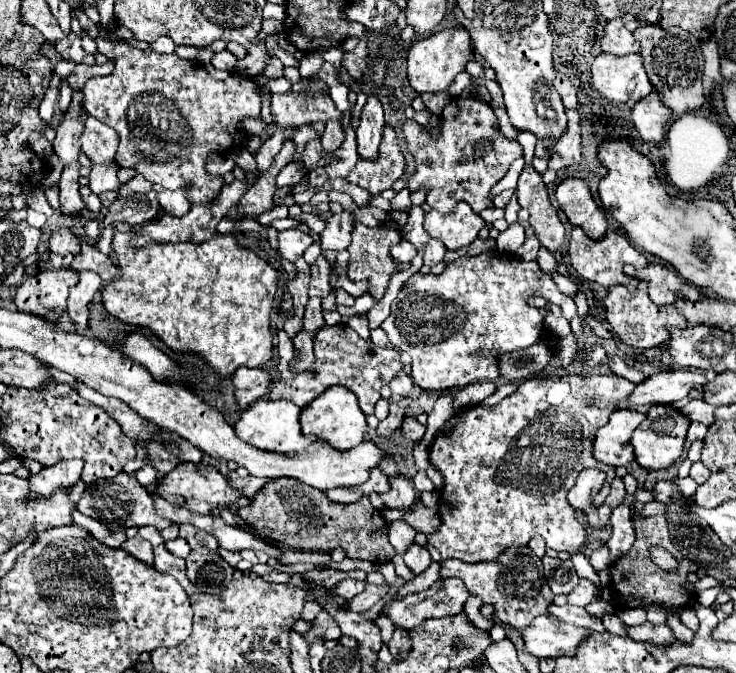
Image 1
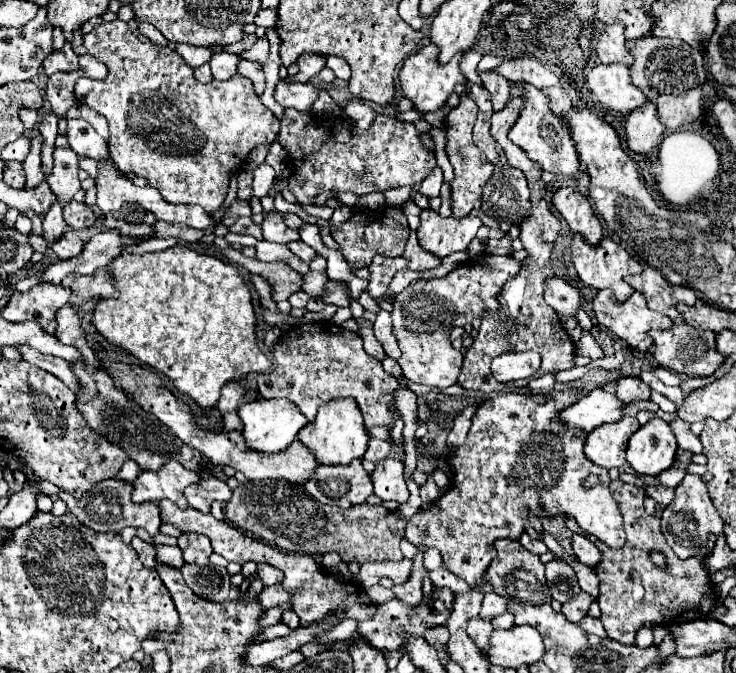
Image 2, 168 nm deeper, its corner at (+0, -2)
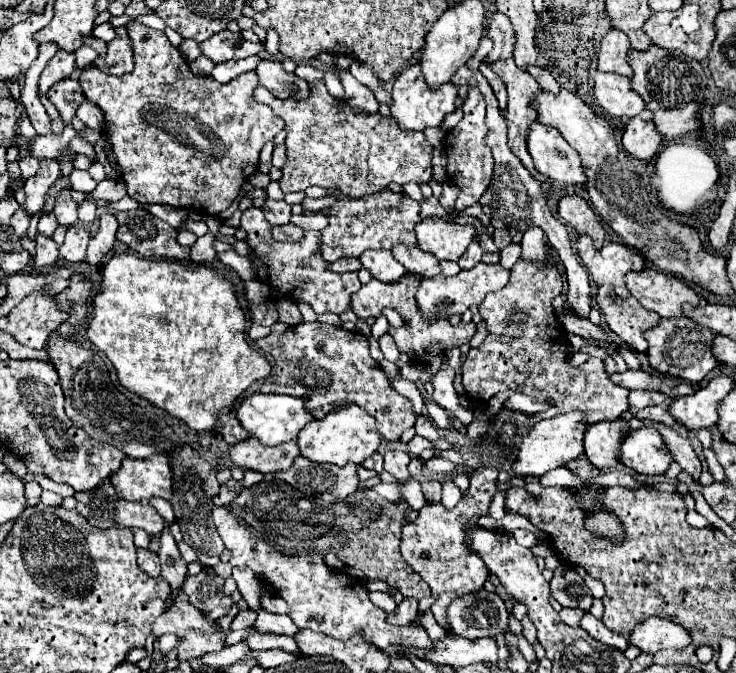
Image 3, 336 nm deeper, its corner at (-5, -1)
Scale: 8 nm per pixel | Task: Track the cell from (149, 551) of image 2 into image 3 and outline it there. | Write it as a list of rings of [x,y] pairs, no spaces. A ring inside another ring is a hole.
[[[137,549],[137,563],[139,563],[139,567],[141,567],[147,575],[159,577],[161,565],[159,565],[157,553],[153,553],[153,551],[149,551],[149,549]]]

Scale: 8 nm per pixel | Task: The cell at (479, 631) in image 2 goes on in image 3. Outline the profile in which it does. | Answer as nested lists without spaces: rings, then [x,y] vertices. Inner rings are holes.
[[[477,591],[453,601],[447,609],[451,631],[459,637],[503,633],[509,627],[509,613],[495,591]]]

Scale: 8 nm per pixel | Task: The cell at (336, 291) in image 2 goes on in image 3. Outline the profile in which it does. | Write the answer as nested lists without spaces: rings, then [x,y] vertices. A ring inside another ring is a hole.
[[[251,207],[243,211],[241,215],[241,229],[247,231],[247,243],[251,245],[249,257],[253,261],[254,270],[259,273],[259,281],[267,283],[271,287],[271,299],[289,299],[289,301],[307,301],[315,313],[345,313],[351,309],[351,295],[359,291],[361,283],[357,279],[357,273],[333,273],[329,271],[327,261],[319,255],[319,231],[305,231],[303,241],[299,243],[277,243],[271,235],[271,227],[267,219],[263,217],[261,209]]]

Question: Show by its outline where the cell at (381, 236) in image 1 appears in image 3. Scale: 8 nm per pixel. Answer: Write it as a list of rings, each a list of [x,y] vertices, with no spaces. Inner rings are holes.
[[[329,191],[339,201],[329,211],[329,225],[321,231],[321,255],[327,263],[343,257],[359,257],[367,249],[393,249],[395,245],[413,247],[413,227],[419,221],[419,203],[405,193],[375,193],[363,199],[347,199],[339,191]]]

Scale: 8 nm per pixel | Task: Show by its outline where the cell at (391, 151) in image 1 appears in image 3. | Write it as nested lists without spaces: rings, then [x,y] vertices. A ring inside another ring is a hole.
[[[323,81],[311,83],[311,95],[303,101],[277,99],[263,85],[253,91],[257,103],[269,105],[285,121],[287,163],[279,181],[283,193],[305,191],[319,185],[339,189],[343,195],[359,199],[385,191],[389,183],[429,183],[433,145],[419,131],[403,131],[395,119],[383,115],[363,115],[329,95]]]

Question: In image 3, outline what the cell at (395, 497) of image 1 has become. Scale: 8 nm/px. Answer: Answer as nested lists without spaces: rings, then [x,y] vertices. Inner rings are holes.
[[[389,449],[385,455],[385,471],[389,471],[399,483],[405,483],[409,481],[409,471],[407,471],[407,465],[409,465],[409,453],[403,451],[403,449]]]

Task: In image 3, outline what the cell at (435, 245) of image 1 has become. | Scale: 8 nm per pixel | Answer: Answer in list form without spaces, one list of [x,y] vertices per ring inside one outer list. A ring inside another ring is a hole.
[[[397,245],[393,249],[393,255],[399,263],[405,265],[405,269],[413,275],[419,275],[419,277],[433,277],[437,273],[441,273],[441,267],[439,267],[439,261],[431,255],[431,253],[425,253],[421,251],[419,247],[405,247],[405,245]]]

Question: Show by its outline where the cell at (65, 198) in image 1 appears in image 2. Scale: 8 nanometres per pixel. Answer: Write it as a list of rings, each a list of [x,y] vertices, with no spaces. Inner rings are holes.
[[[56,202],[52,208],[50,208],[50,212],[44,216],[44,222],[42,222],[42,238],[46,240],[46,244],[50,246],[50,244],[54,244],[60,236],[62,236],[62,232],[66,232],[68,230],[68,226],[66,226],[66,222],[64,222],[64,218],[62,218],[62,208],[60,208],[60,204]]]

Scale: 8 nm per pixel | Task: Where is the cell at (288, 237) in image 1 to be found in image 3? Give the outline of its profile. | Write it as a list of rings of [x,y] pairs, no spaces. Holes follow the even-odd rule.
[[[267,199],[263,205],[265,219],[269,221],[271,227],[281,227],[291,223],[291,205],[285,201],[271,201]]]

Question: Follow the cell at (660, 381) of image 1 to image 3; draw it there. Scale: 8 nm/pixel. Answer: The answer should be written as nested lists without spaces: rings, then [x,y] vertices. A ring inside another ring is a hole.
[[[569,411],[555,415],[551,419],[539,421],[527,435],[523,435],[519,449],[517,449],[517,463],[513,471],[519,475],[543,475],[549,469],[565,465],[569,459],[575,459],[583,453],[583,435],[587,429],[587,419],[581,411]]]

